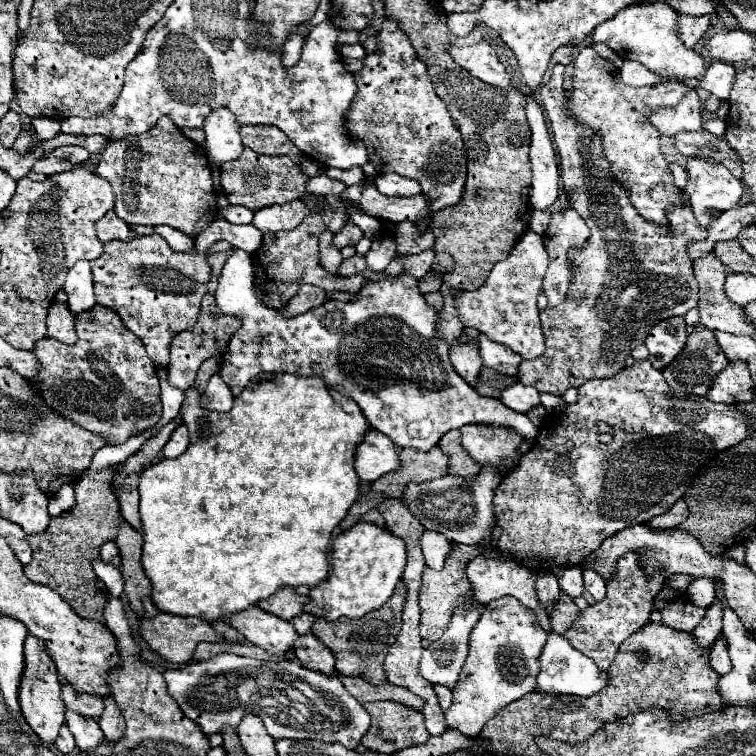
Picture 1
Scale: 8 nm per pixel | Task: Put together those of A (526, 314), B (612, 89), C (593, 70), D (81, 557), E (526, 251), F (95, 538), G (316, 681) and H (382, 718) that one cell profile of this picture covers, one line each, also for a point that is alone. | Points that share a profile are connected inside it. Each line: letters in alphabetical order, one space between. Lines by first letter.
A E
B C
D F
G
H

